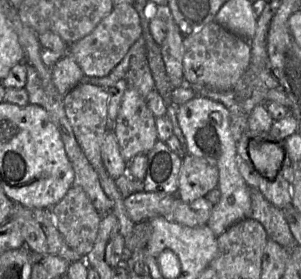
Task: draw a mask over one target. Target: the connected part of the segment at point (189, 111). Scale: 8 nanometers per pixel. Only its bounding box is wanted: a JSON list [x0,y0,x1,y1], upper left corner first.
[177,96,251,237]

